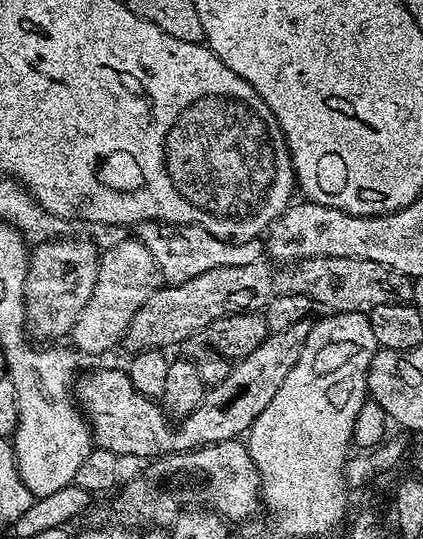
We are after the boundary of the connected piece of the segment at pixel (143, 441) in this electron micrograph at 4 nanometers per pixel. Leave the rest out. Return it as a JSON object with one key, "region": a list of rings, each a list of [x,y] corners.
{"region":[[[306,319],[286,326],[286,330],[269,332],[262,346],[258,346],[254,354],[246,354],[222,382],[211,385],[198,408],[179,423],[170,422],[168,413],[153,397],[138,394],[123,367],[81,371],[74,380],[74,400],[88,421],[93,445],[110,450],[115,456],[138,454],[155,458],[243,437],[258,414],[270,406],[274,394],[278,394],[278,386],[286,382],[286,374],[294,370],[312,326],[313,321]]]}

